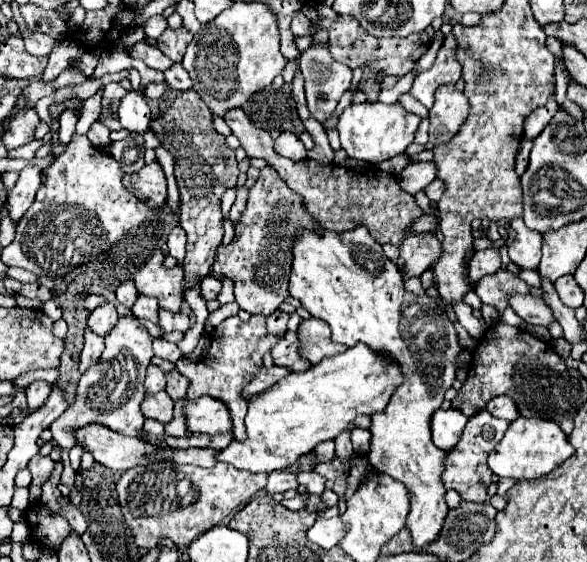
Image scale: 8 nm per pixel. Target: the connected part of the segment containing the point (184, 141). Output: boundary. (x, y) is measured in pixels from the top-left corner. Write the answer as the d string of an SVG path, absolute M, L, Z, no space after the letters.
M193 89L179 93L173 105L151 121L149 129L155 133L161 145L171 151L175 161L175 177L181 193L179 225L187 233L187 255L183 259L187 289L193 285L195 279L203 279L205 275L209 275L217 247L223 239L221 197L229 187L235 187L239 169L233 149L227 147L225 137L219 135L213 127L213 113Z

